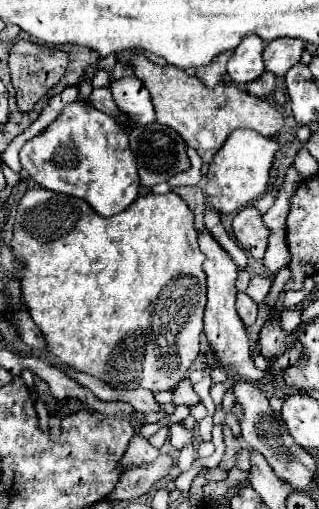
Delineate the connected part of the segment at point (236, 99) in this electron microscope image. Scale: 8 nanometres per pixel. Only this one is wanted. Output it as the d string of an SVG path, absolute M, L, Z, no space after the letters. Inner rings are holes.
M136 54L130 60L130 66L134 68L134 76L142 80L150 92L156 110L156 122L176 130L182 136L182 140L200 154L204 162L212 162L218 148L236 128L250 128L270 138L276 136L284 126L284 118L276 104L264 98L256 98L246 90L234 86L232 82L224 82L218 84L216 88L208 88L196 76L190 76L176 66L158 66L150 62L144 54Z

